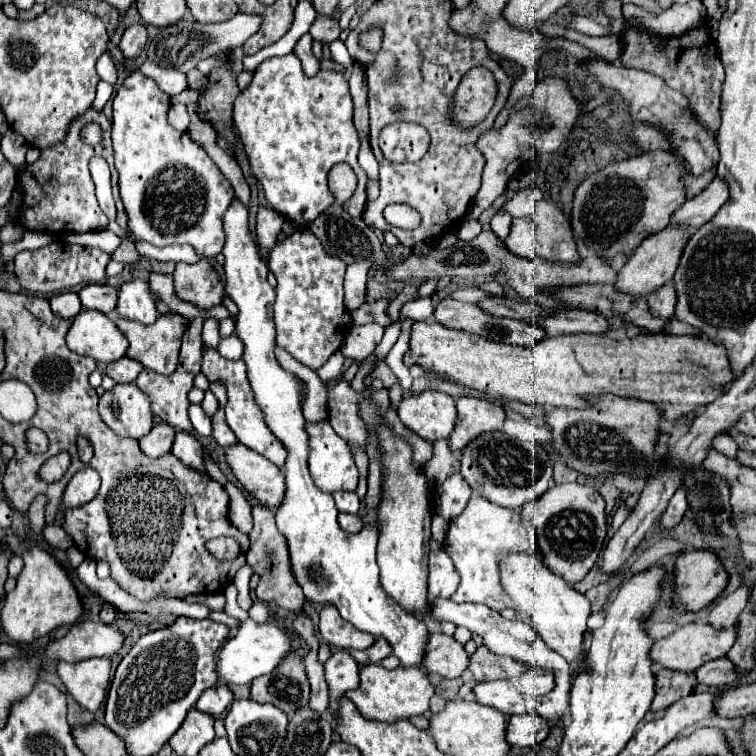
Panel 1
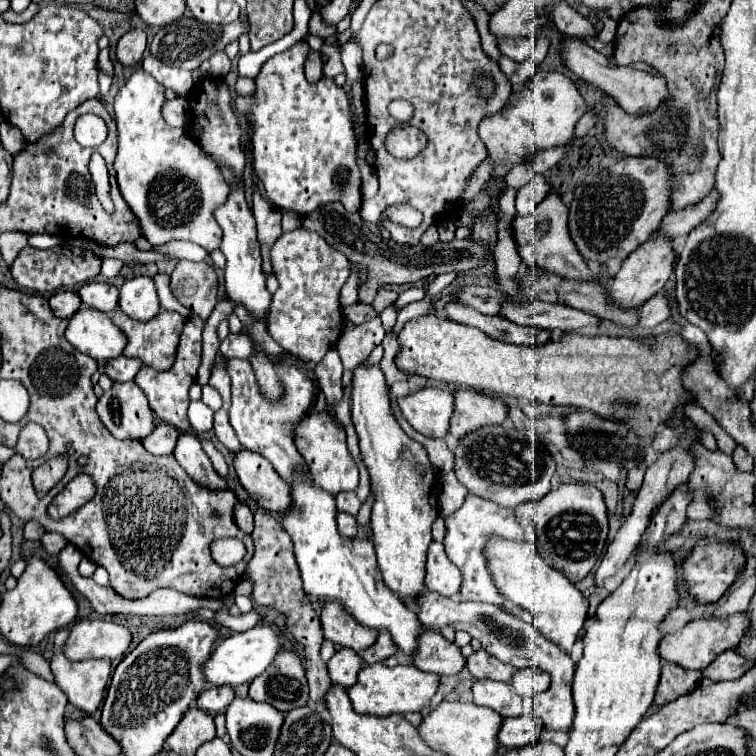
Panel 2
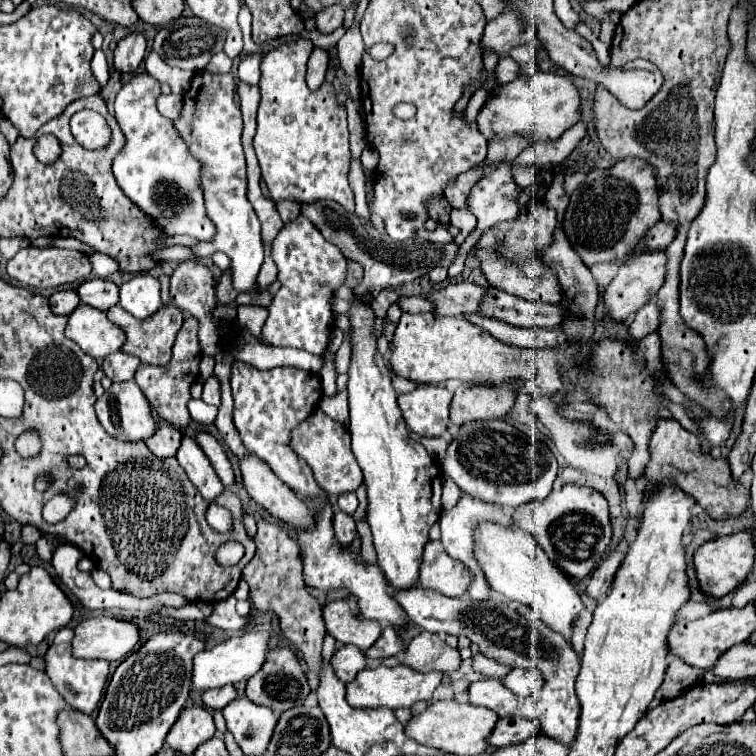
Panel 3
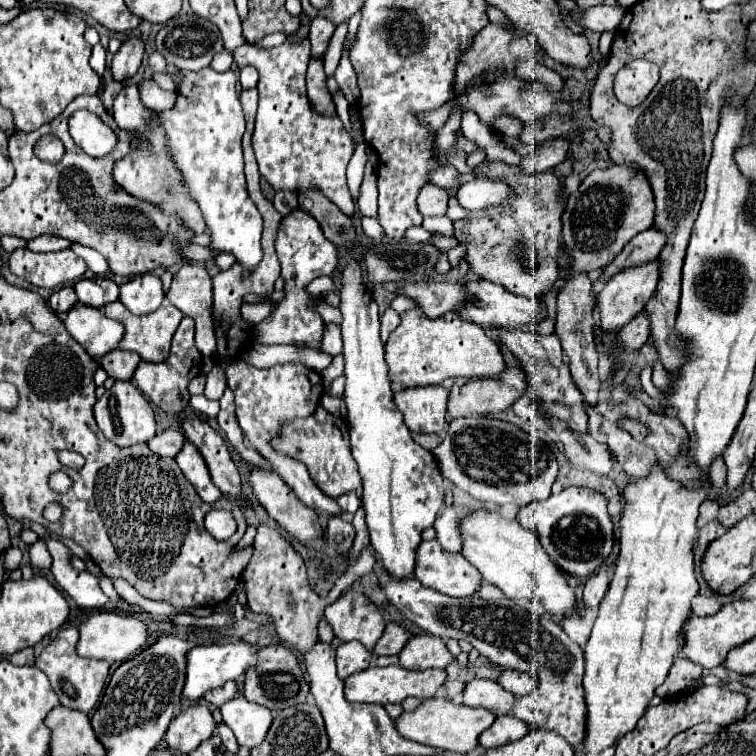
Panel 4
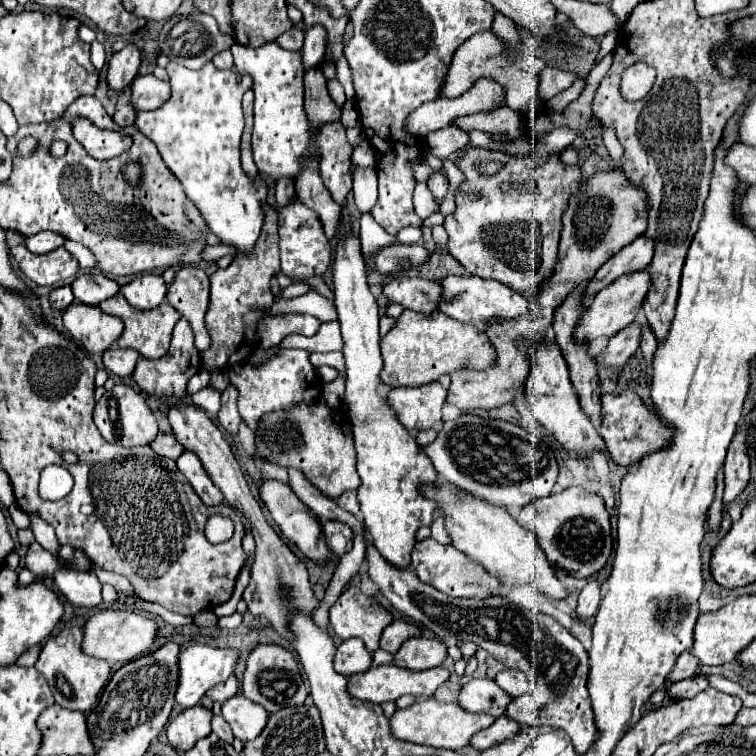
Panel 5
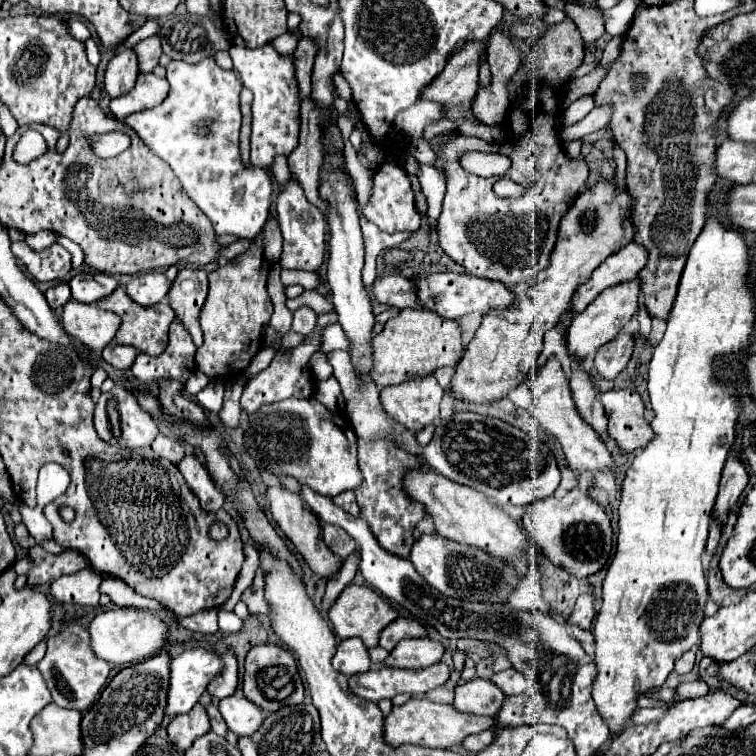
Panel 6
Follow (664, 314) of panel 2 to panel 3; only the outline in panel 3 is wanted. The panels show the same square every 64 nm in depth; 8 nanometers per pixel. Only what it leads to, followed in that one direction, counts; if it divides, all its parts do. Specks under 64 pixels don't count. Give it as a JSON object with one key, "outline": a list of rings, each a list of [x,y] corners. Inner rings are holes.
{"outline":[[[650,300],[646,306],[642,306],[642,308],[636,312],[634,320],[632,320],[630,326],[628,326],[628,334],[630,334],[634,340],[640,340],[640,338],[644,338],[646,334],[654,332],[654,330],[658,328],[658,324],[660,324],[660,310],[658,310],[658,304],[656,304],[654,300]]]}

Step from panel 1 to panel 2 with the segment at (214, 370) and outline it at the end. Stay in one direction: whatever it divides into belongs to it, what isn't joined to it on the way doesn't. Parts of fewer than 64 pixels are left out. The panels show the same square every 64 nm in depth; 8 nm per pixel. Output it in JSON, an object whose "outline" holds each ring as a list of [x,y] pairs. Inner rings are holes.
{"outline":[[[228,360],[226,362],[226,372],[230,374],[230,380],[232,380],[230,424],[236,432],[242,448],[248,448],[248,450],[258,452],[264,458],[268,458],[272,462],[272,466],[276,468],[276,472],[286,482],[290,482],[294,478],[292,466],[304,464],[300,452],[296,450],[296,446],[290,438],[290,430],[295,428],[308,412],[308,406],[310,406],[310,400],[312,400],[312,382],[310,382],[310,378],[304,376],[296,368],[278,366],[277,372],[280,372],[280,378],[282,378],[288,392],[284,396],[284,400],[268,402],[258,390],[256,378],[252,374],[252,366],[250,366],[248,360]]]}

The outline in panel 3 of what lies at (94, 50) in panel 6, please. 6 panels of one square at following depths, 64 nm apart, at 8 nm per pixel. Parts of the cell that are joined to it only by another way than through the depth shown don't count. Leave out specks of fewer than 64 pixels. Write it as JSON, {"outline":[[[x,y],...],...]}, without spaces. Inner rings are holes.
{"outline":[[[96,50],[94,58],[92,58],[92,72],[94,72],[96,80],[98,80],[102,86],[106,86],[106,82],[110,80],[110,68],[108,68],[108,64],[106,64],[106,56],[104,56],[102,50]]]}

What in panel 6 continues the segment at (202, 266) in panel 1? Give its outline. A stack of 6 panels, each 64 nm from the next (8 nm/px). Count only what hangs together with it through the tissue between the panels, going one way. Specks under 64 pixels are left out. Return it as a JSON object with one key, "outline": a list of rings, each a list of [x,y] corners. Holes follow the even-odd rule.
{"outline":[[[182,268],[176,276],[176,280],[170,286],[168,300],[174,308],[178,320],[184,324],[184,328],[192,334],[194,344],[200,346],[204,342],[202,330],[200,330],[200,310],[206,302],[208,292],[208,278],[206,270],[202,268]]]}

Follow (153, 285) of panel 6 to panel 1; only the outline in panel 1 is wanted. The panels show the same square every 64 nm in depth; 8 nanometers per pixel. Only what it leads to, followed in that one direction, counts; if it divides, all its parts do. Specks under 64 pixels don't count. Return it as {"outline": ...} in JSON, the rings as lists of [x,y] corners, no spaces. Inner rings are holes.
{"outline":[[[132,280],[122,284],[118,290],[118,304],[116,304],[116,316],[140,322],[140,324],[152,324],[158,318],[154,296],[150,292],[148,282],[144,280]]]}

